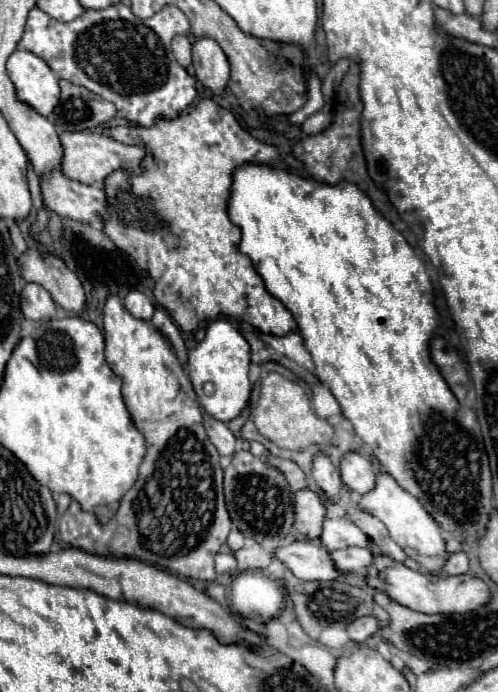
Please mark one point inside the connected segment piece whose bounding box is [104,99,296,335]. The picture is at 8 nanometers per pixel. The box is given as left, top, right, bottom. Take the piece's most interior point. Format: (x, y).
(173, 221)

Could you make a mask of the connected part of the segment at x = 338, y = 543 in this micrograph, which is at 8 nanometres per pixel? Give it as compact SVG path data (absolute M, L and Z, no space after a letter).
M346 515L338 519L326 519L320 541L328 551L370 545L370 539L366 539L366 535Z

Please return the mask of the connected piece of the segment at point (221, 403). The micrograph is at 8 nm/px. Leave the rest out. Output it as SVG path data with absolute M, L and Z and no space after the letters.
M226 319L212 321L206 329L206 337L188 353L188 375L194 385L194 391L198 393L206 413L214 415L216 419L222 419L224 423L238 417L240 411L248 405L252 391L248 369L250 345Z

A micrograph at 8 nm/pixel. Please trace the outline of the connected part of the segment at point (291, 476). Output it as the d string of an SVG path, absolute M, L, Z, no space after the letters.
M272 457L272 459L270 459L270 465L272 465L272 467L278 467L278 469L286 475L286 479L288 479L288 483L290 483L290 489L292 489L292 491L306 489L306 477L304 477L302 469L300 469L296 463L286 461L286 459Z

